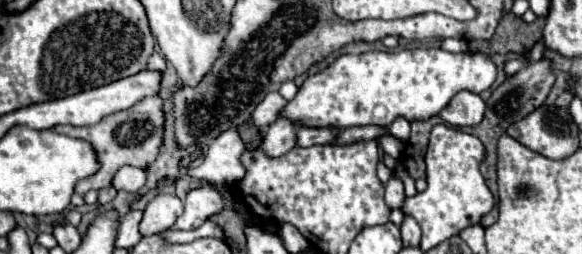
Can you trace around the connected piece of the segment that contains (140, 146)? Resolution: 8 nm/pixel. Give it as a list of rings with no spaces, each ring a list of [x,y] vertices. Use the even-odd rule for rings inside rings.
[[[146,96],[138,104],[134,104],[132,108],[122,110],[122,112],[114,112],[114,114],[102,118],[94,126],[82,126],[82,128],[68,126],[68,124],[54,126],[54,130],[60,132],[60,134],[88,140],[92,144],[96,156],[98,156],[98,162],[100,162],[98,172],[94,176],[78,180],[74,190],[78,194],[86,194],[88,190],[106,188],[106,186],[110,186],[112,176],[116,174],[116,170],[120,166],[126,166],[126,164],[136,166],[136,168],[146,168],[150,162],[156,160],[156,156],[160,152],[160,146],[162,146],[162,126],[164,126],[162,102],[160,102],[158,96]]]

